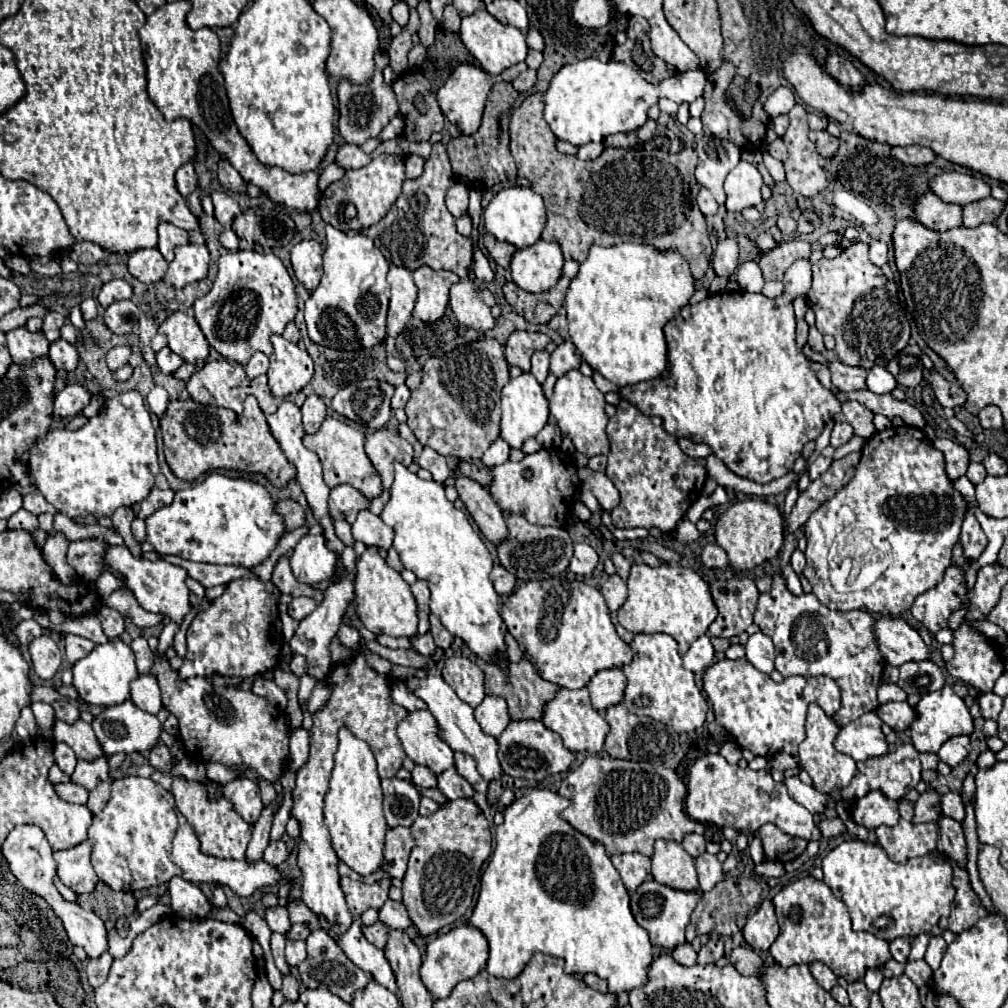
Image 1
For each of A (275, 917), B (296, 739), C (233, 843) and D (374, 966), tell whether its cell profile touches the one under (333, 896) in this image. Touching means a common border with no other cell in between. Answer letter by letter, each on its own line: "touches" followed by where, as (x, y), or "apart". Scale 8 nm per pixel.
A: apart
B: touches (308, 752)
C: apart
D: touches (346, 928)

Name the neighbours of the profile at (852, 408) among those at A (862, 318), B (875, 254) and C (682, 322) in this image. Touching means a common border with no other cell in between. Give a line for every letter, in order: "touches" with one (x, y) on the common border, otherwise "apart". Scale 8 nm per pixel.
A: apart
B: apart
C: touches (839, 411)

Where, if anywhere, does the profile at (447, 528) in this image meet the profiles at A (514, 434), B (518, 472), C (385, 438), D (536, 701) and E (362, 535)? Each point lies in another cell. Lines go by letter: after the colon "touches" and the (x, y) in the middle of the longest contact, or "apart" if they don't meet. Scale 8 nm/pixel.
A: apart
B: apart
C: touches (393, 470)
D: touches (493, 663)
E: touches (390, 527)

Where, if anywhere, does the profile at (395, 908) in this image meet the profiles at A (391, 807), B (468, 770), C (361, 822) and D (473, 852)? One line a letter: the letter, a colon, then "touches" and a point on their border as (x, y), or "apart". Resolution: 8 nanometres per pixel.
A: apart
B: apart
C: apart
D: touches (407, 912)

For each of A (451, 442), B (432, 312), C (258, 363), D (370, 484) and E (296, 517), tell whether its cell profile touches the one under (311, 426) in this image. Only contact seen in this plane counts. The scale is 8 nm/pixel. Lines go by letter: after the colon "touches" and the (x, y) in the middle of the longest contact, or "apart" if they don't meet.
A: apart
B: apart
C: apart
D: touches (319, 427)
E: apart

